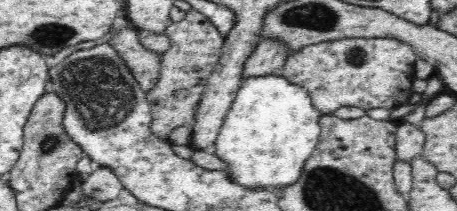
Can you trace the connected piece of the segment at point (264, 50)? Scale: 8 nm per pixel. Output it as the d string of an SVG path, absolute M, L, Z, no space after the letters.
M262 40L245 62L243 79L279 73L289 55L287 44L279 40Z

